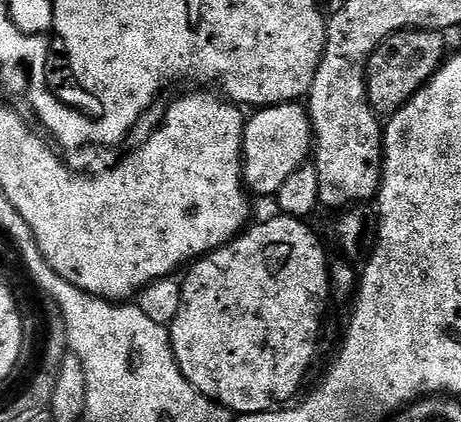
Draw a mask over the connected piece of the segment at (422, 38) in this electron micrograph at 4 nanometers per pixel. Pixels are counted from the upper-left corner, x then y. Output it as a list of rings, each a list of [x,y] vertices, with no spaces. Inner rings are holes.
[[[405,29],[396,31],[380,46],[370,58],[368,58],[368,69],[366,78],[368,81],[368,103],[372,110],[381,118],[389,118],[396,111],[401,111],[411,99],[420,92],[431,81],[432,76],[440,70],[441,63],[445,62],[444,55],[445,36],[438,31],[427,29]]]

